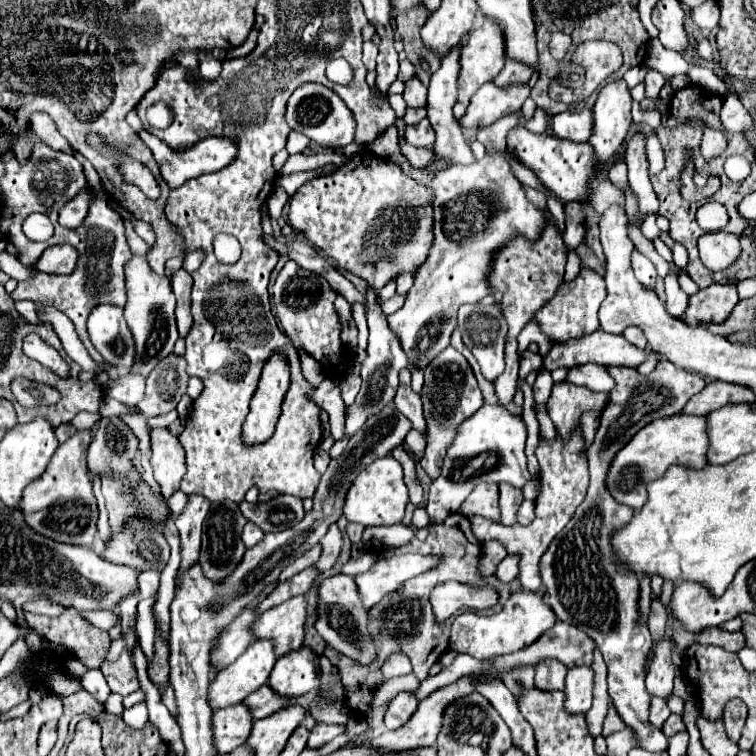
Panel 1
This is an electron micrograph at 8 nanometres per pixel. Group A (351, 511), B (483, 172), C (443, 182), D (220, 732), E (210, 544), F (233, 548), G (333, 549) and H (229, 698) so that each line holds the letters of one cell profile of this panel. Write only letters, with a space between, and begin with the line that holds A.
A
B C
D
E F
G
H

